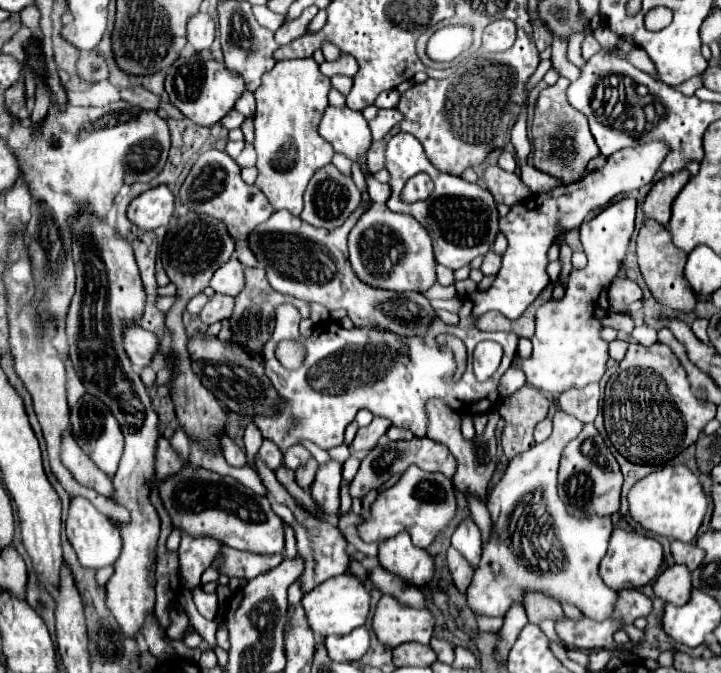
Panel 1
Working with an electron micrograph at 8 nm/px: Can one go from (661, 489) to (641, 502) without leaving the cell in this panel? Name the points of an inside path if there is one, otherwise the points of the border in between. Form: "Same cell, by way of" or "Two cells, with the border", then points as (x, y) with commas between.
Same cell, by way of (651, 497)

